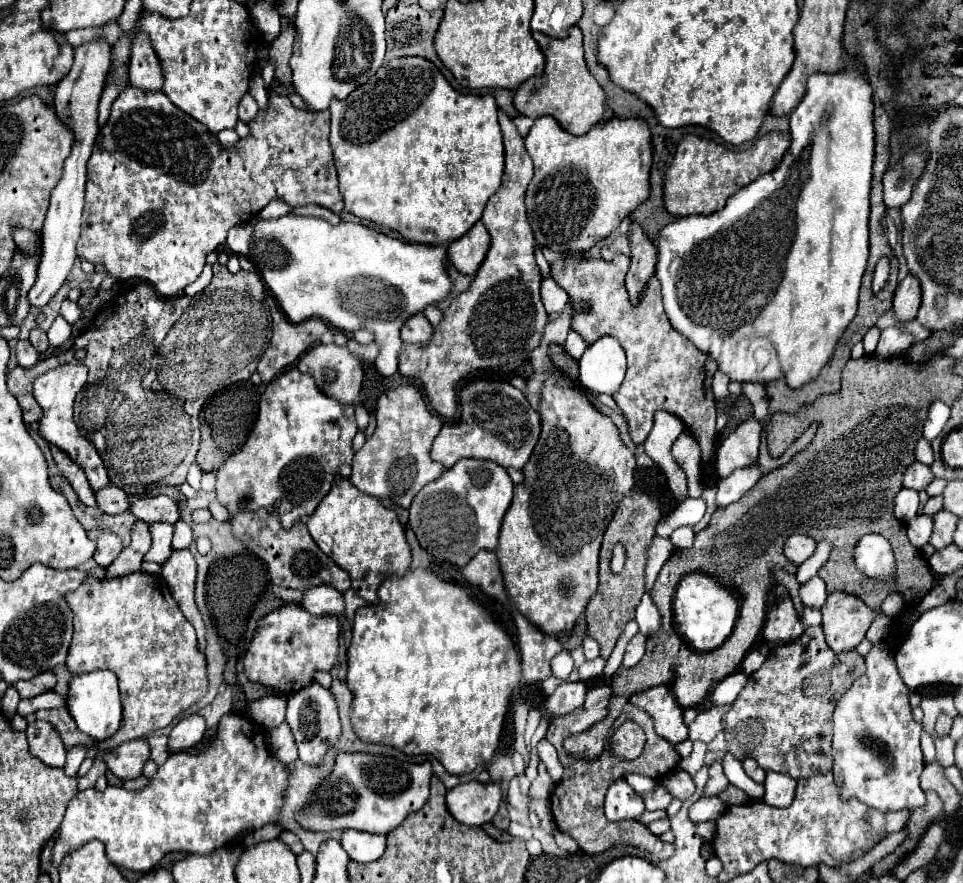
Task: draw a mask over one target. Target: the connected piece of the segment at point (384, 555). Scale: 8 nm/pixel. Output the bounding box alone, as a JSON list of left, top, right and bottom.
[307,476,411,604]

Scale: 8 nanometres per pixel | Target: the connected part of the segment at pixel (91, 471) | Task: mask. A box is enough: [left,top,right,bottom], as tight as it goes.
[35,364,109,492]

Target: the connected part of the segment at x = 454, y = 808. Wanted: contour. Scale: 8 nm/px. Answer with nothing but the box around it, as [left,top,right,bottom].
[447,780,503,826]

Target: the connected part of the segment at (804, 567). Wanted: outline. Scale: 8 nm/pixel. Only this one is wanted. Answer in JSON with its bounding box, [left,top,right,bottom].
[795,542,831,584]

